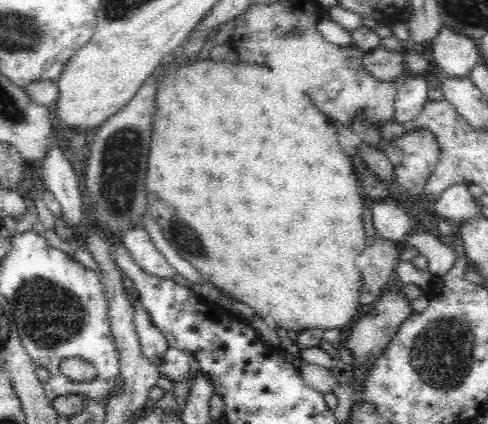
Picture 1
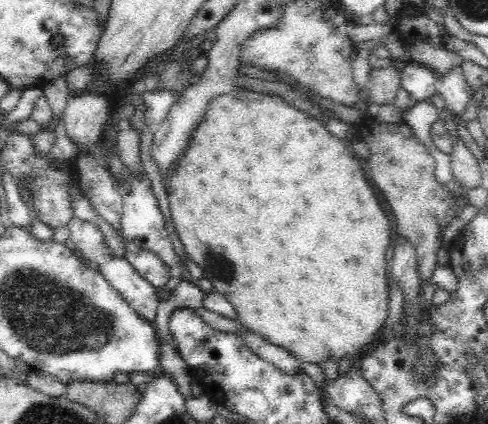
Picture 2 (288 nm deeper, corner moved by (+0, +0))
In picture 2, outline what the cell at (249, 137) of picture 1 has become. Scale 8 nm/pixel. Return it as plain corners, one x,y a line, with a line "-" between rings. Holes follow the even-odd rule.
248,92
248,94
228,94
220,96
212,102
206,120
194,132
194,140
186,158
176,166
174,174
170,174
166,192
172,206
174,226
180,234
180,240
186,248
186,256
202,268
202,276
214,284
214,292
220,292
236,310
236,322
244,328
260,334
274,346
286,348
292,358
300,364
316,364
324,370
326,362
340,364
342,360
350,360
358,364
366,354
368,346
376,346
380,342
382,328
388,320
390,308
390,266
386,254
394,248
394,234
392,222
388,220
386,212
378,204
370,180
364,178
358,158
350,154
350,150
340,142
338,136
328,132
316,118
284,104
280,98
270,98
264,94

